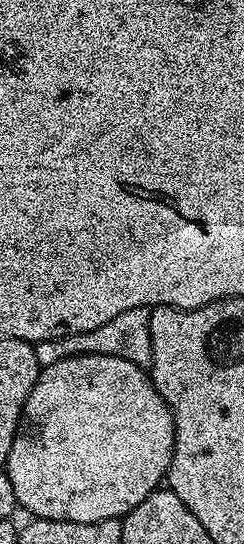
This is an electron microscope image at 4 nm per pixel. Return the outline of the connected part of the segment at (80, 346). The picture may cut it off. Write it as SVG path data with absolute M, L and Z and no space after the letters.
M149 308L123 310L123 314L111 318L111 322L103 322L96 330L87 330L79 334L71 334L63 338L47 338L33 344L35 358L41 368L55 366L68 356L86 356L87 354L103 354L111 358L123 358L127 362L135 362L135 366L148 369L153 362L151 350L151 314Z

